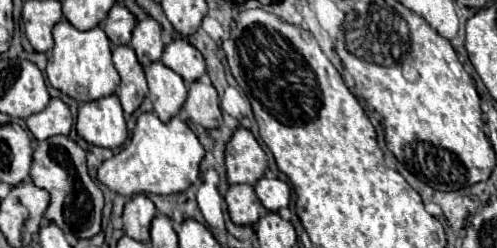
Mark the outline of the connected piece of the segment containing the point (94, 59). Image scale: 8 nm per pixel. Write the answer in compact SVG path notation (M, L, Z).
M60 20L54 26L52 34L54 34L54 48L48 52L46 76L56 90L74 98L76 102L94 102L118 90L120 76L112 64L110 40L100 26L88 32L80 32L68 20Z

